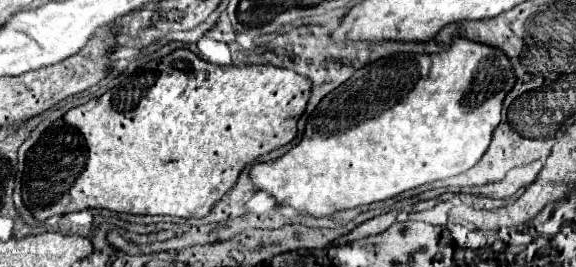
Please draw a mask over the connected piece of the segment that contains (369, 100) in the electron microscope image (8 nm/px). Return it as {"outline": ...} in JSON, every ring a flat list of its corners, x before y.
{"outline":[[454,38,450,48,446,52,440,52,440,54,396,54,396,56,380,58,372,64,366,64,352,78,348,78,336,90,326,94,320,100,320,104,314,108,310,118,306,120,302,140,292,150,288,150,284,156,280,156,278,160,254,164,250,168,250,180,252,180,256,190,268,192,276,200,276,206,280,206,280,208,290,206,300,214,324,218,324,216,330,216,338,210,356,208,356,206,372,204,372,202,378,202,378,200,388,200,388,198,392,198,400,192,406,192,410,188,416,188,416,186,422,186,422,184,428,184,428,182,434,182,434,180,458,176,458,174,470,170,480,160,480,156,488,150,492,132,500,124,502,100,508,94,508,90,512,90,512,86,514,86,514,76,512,76,512,68,510,68,508,58,496,48,488,48,484,44,478,44,478,42,472,42,472,40,466,40,466,38]]}

